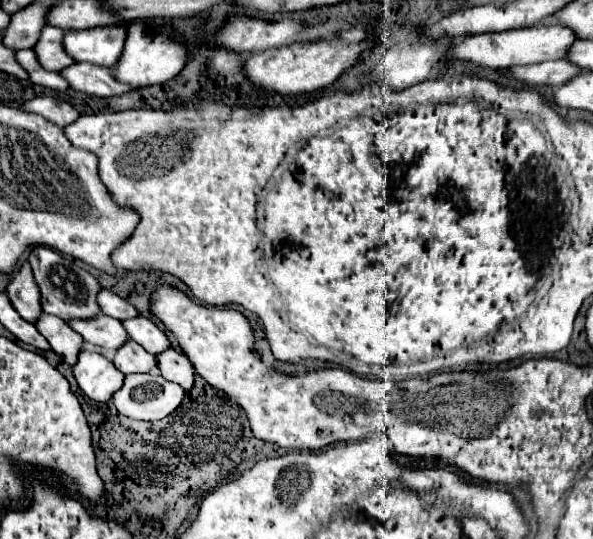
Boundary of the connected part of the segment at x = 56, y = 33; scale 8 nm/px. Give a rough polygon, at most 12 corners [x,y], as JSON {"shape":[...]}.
{"shape":[[51,25],[41,29],[37,61],[47,71],[73,65],[63,49],[63,31]]}

